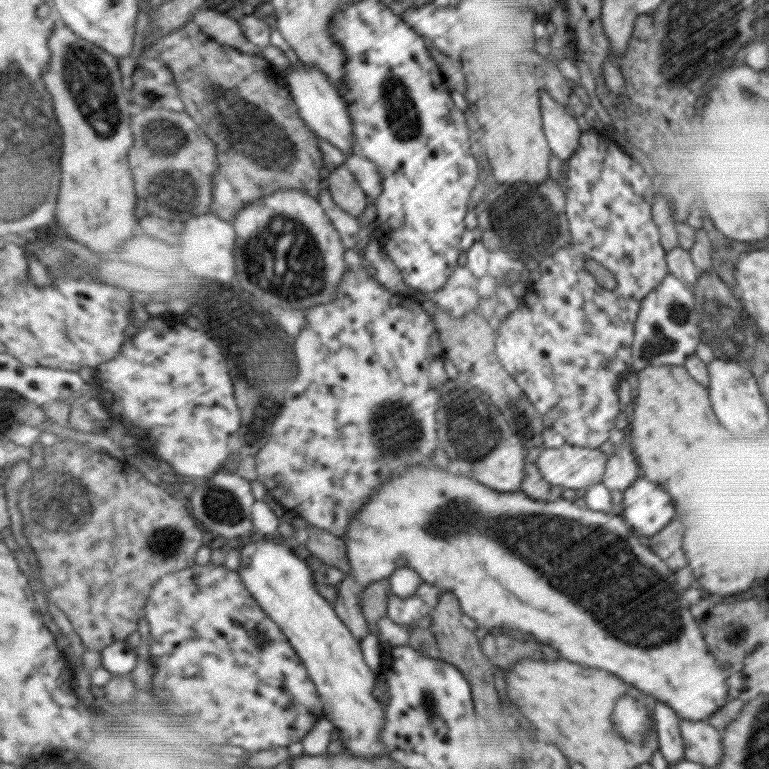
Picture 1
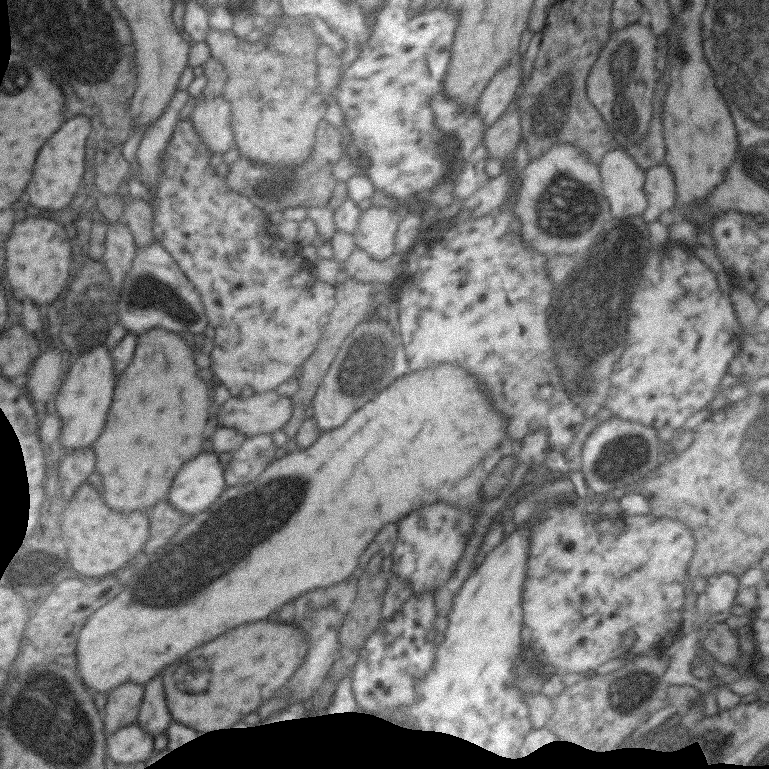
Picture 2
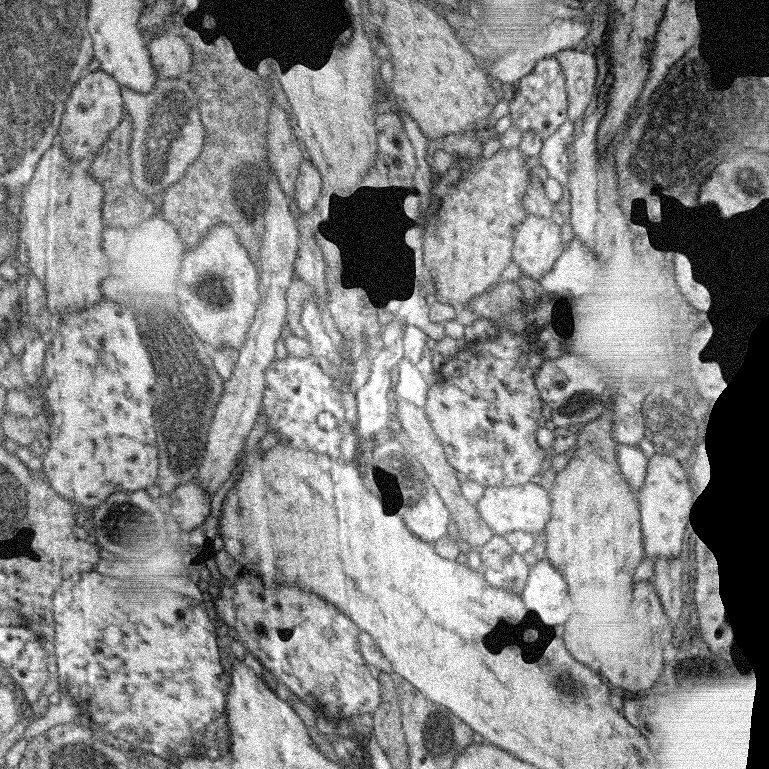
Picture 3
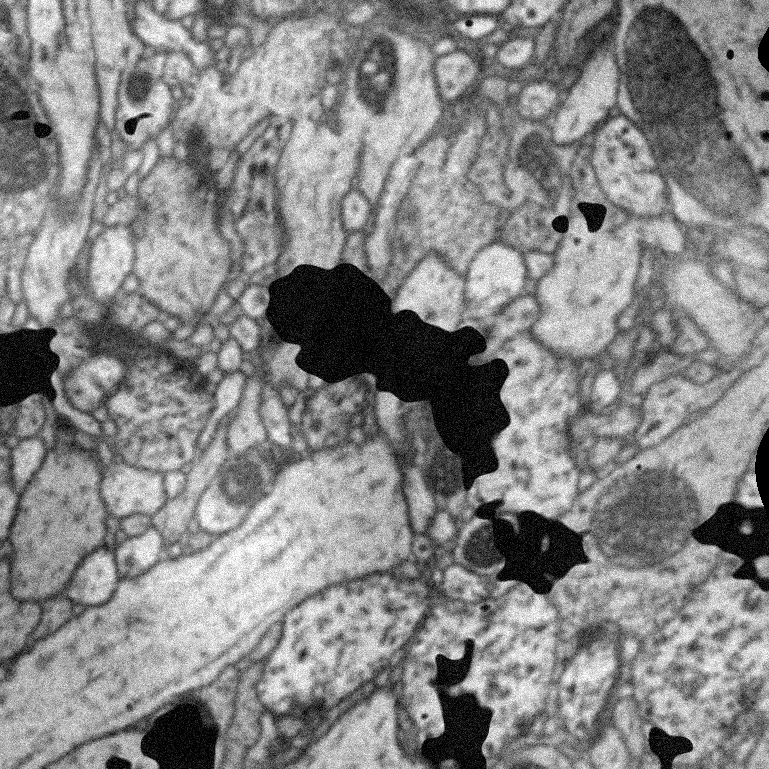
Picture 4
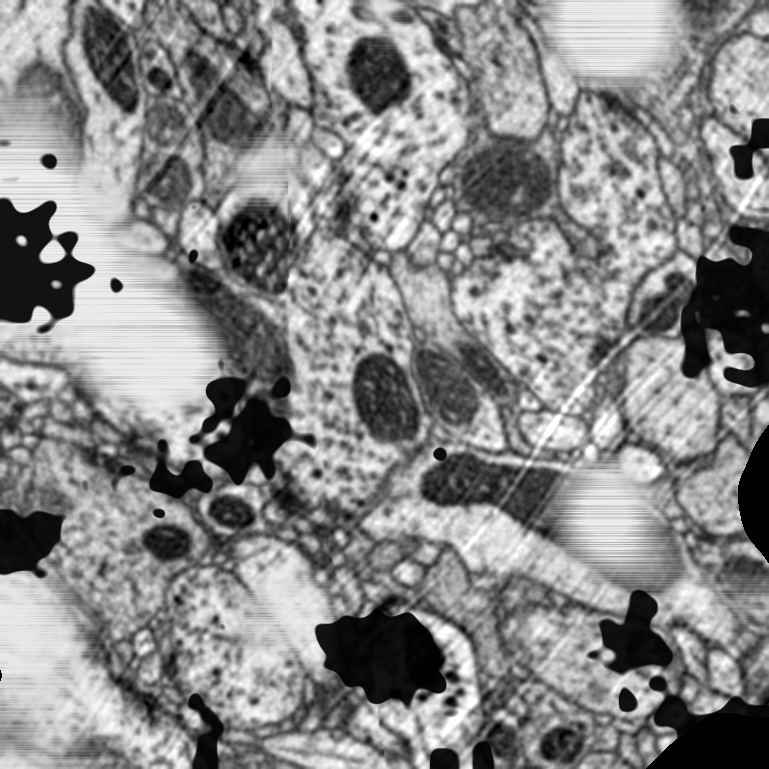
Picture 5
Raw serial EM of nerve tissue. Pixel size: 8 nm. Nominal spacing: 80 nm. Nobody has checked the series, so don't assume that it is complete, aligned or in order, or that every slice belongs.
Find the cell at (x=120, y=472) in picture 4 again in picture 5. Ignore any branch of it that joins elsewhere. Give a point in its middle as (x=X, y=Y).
(x=545, y=430)

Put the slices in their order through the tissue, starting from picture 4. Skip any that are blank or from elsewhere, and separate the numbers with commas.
4, 3, 2, 1, 5

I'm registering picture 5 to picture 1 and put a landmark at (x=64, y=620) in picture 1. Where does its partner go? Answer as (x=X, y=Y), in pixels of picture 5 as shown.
(x=87, y=615)

